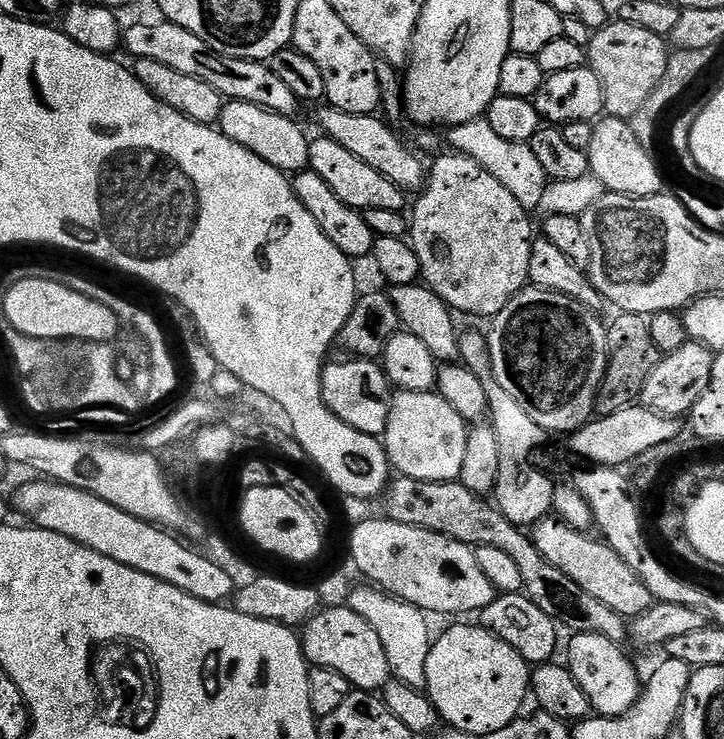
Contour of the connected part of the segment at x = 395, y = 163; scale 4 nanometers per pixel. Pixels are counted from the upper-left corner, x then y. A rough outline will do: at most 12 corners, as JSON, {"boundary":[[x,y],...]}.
{"boundary":[[324,106],[319,131],[399,188],[423,164],[387,119]]}

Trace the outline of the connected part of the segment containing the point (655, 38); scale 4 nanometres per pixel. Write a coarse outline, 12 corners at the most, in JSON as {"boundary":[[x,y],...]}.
{"boundary":[[622,18],[595,29],[586,64],[605,113],[630,121],[665,73],[665,37]]}

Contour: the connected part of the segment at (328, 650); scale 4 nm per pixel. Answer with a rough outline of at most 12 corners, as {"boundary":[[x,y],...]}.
{"boundary":[[346,606],[302,628],[304,658],[379,693],[392,676],[374,626]]}

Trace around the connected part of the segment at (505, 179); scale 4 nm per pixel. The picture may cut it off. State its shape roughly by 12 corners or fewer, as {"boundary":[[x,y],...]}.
{"boundary":[[487,118],[453,124],[447,147],[494,174],[525,210],[549,178],[531,143],[510,142]]}

